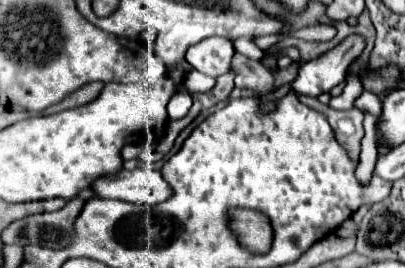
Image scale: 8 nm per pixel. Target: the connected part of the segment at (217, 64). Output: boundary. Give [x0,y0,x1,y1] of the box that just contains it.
[186,36,234,78]

